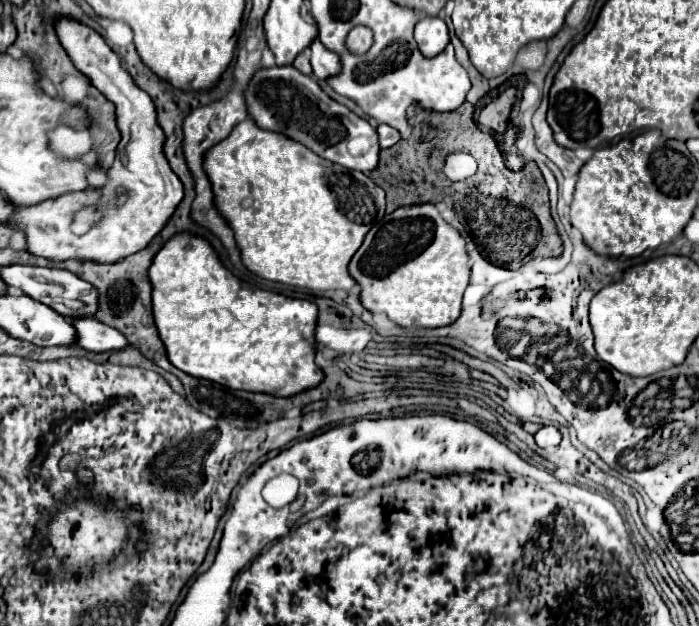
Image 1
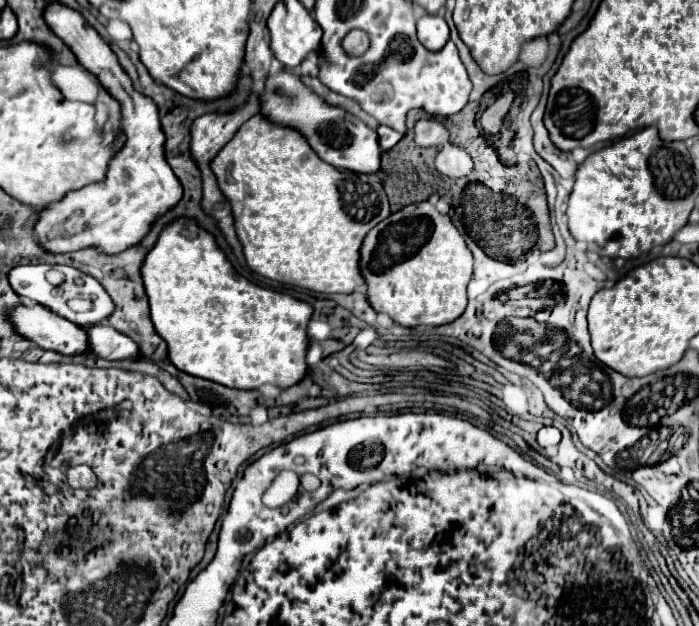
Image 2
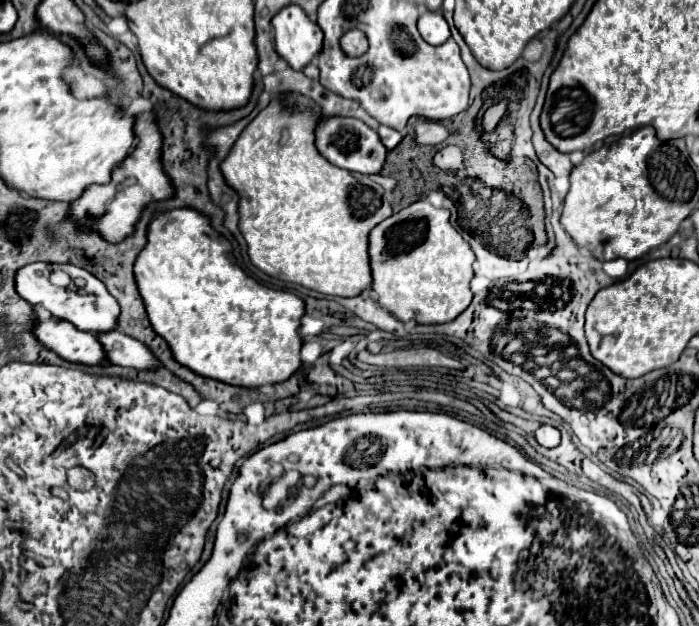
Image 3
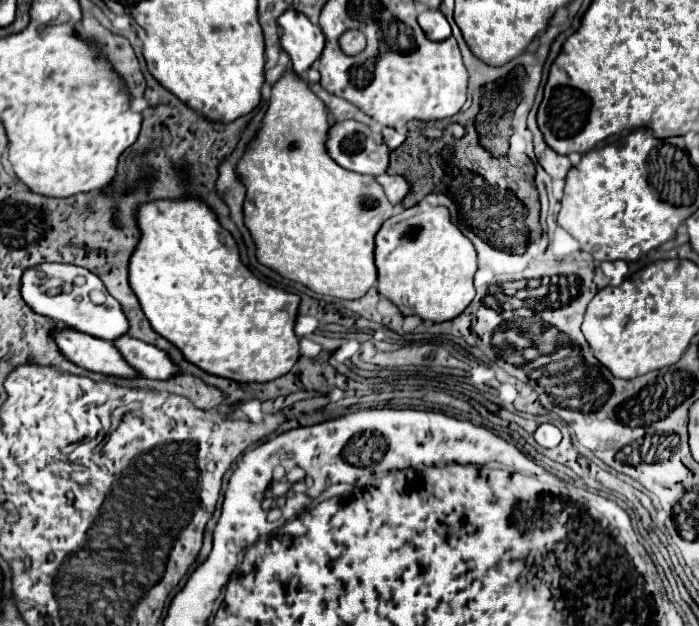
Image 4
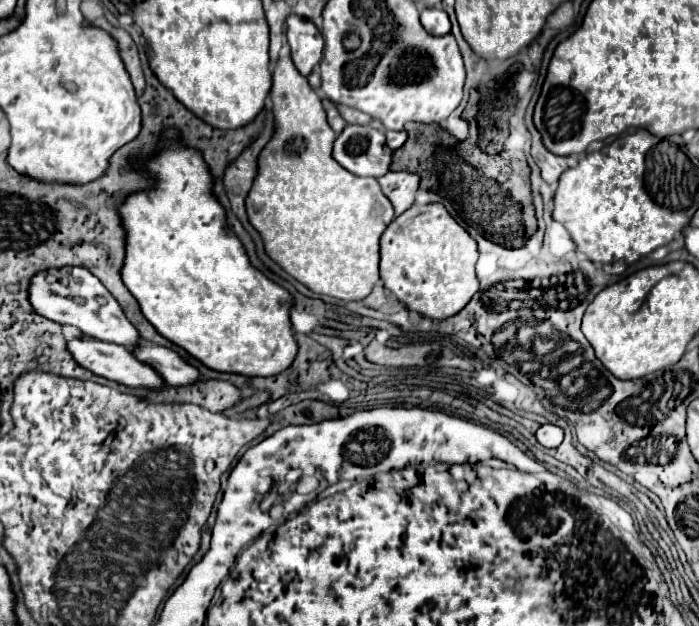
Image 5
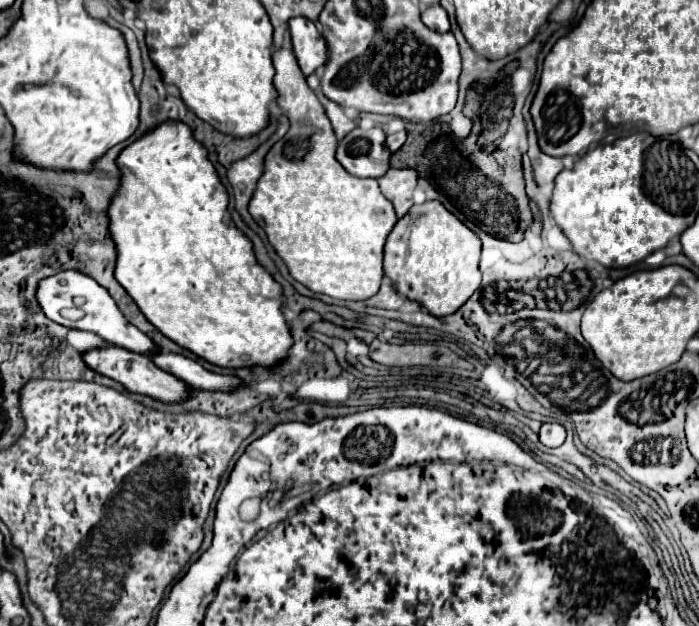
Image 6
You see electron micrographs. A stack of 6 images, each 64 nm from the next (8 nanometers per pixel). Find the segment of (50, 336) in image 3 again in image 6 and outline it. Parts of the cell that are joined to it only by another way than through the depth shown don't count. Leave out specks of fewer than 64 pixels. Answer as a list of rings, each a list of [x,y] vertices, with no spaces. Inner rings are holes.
[[[110,346],[104,350],[88,350],[84,354],[84,360],[92,370],[96,370],[98,374],[104,374],[112,380],[118,380],[120,384],[124,384],[124,388],[128,392],[134,392],[134,394],[144,394],[144,396],[150,396],[150,398],[166,402],[166,404],[184,402],[192,394],[192,386],[184,384],[184,380],[172,376],[170,372],[160,370],[148,356],[140,356],[140,354],[128,352],[128,350],[118,348],[118,346]]]

